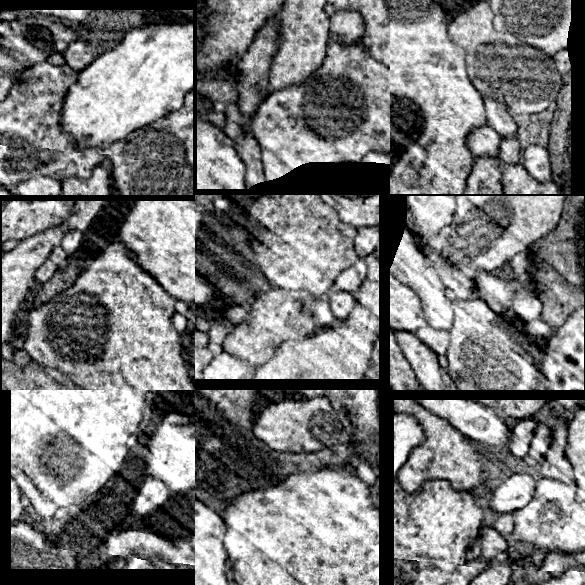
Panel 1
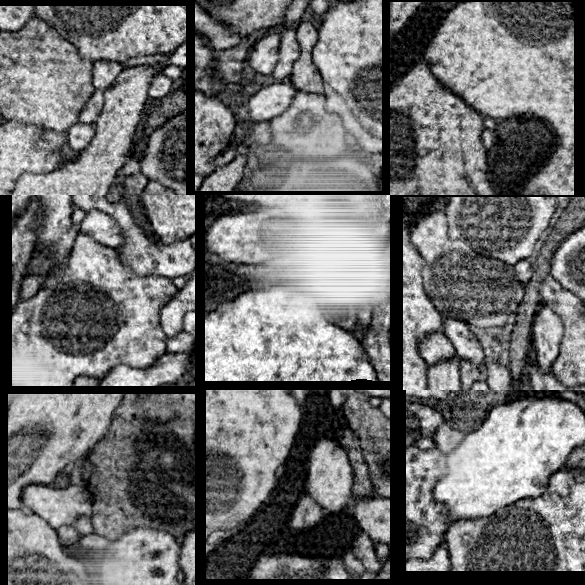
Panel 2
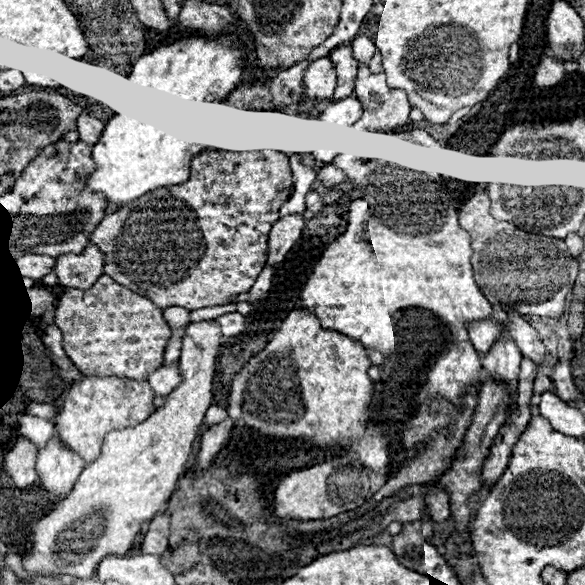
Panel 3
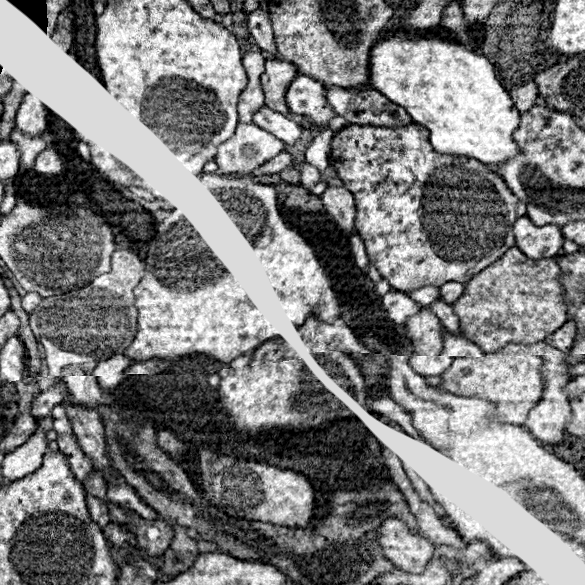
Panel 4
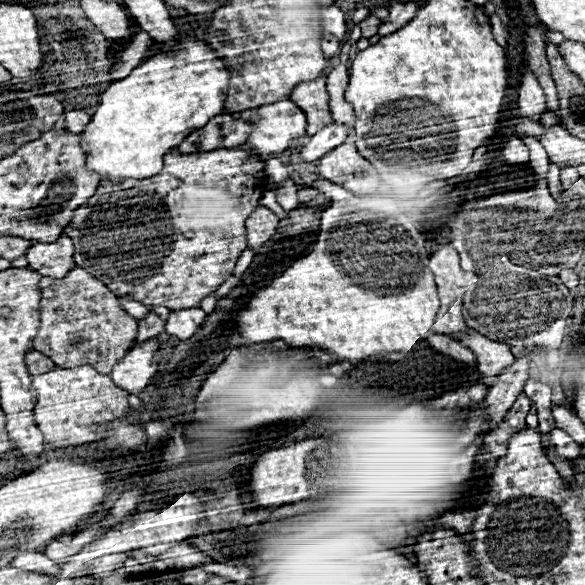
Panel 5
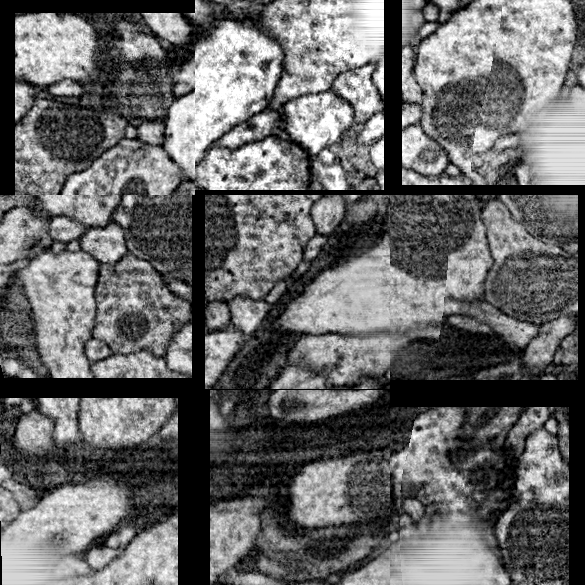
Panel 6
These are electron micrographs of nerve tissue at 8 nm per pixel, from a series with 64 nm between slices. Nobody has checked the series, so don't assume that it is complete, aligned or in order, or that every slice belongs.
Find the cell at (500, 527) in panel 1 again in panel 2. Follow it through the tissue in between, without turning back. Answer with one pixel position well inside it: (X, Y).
(261, 134)

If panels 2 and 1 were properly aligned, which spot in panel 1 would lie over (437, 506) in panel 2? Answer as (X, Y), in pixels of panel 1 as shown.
(72, 124)

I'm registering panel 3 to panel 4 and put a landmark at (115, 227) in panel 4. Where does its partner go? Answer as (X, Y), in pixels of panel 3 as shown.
(487, 146)

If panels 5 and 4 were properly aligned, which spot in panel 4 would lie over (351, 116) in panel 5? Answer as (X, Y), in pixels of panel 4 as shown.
(240, 98)

